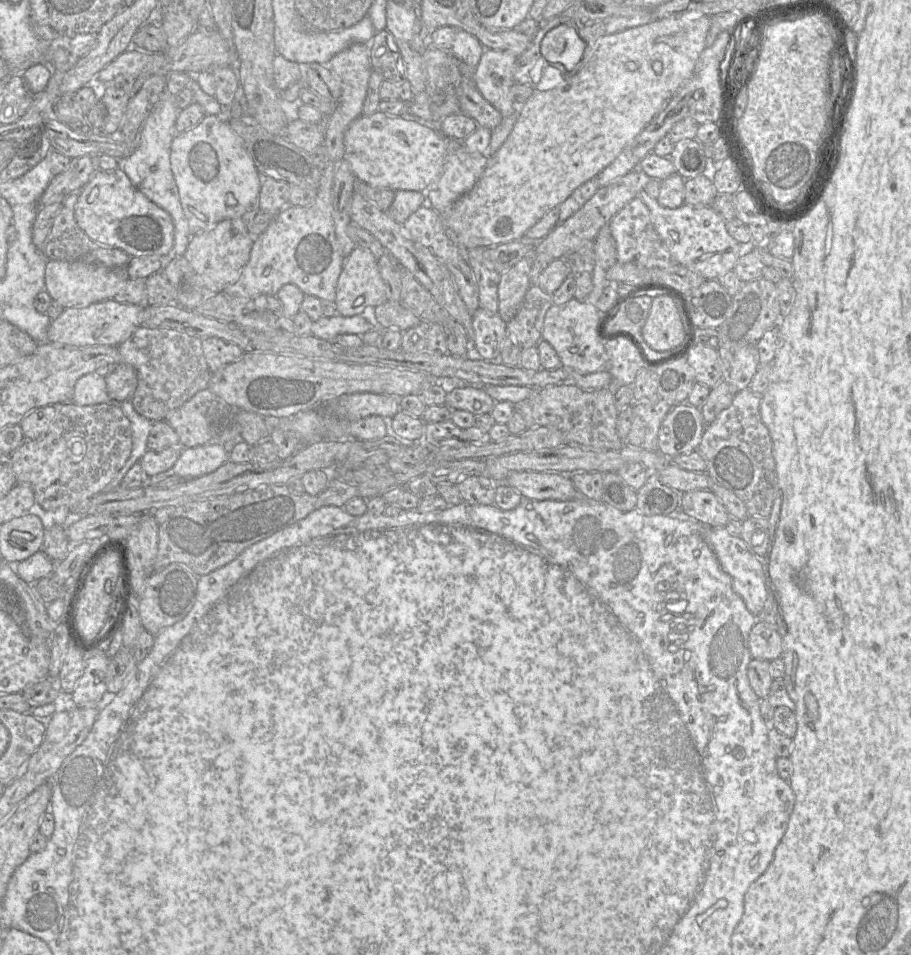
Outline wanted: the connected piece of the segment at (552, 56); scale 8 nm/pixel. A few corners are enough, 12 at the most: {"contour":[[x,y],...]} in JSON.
{"contour":[[561,24],[541,43],[550,63],[572,71],[586,48],[577,30]]}

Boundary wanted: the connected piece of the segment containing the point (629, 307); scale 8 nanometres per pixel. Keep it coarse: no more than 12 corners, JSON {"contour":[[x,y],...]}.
{"contour":[[653,298],[619,305],[600,333],[625,330],[640,342]]}

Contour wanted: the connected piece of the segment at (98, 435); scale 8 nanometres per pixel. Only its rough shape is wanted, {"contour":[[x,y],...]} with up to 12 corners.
{"contour":[[116,403],[58,406],[7,459],[38,511],[78,505],[133,447]]}

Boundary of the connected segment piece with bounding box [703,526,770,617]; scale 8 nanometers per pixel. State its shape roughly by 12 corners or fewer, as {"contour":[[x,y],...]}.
{"contour":[[703,526],[733,590],[756,617],[770,593],[766,559],[724,526]]}

